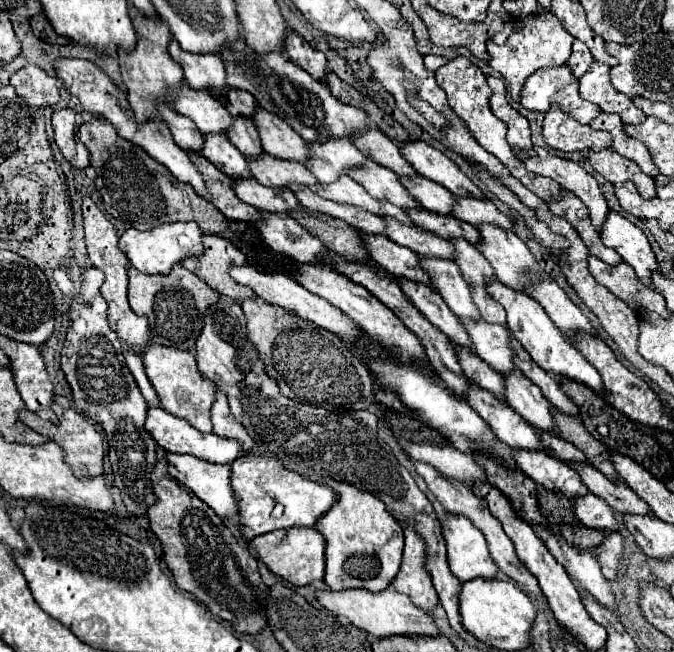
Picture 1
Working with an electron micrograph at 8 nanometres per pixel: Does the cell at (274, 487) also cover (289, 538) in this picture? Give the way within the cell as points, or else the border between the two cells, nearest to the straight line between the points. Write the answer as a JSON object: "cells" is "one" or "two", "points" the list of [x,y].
{"cells":"two","points":[[250,542],[253,541],[255,537],[258,537],[259,535],[265,535],[265,533],[270,533],[274,530],[290,529],[293,527],[315,526]]}

